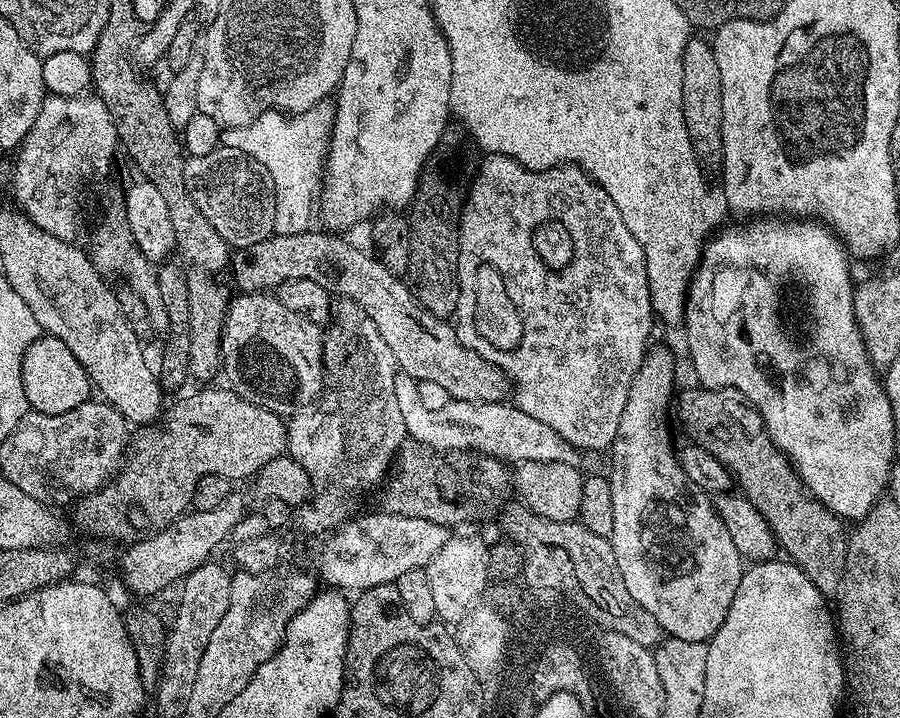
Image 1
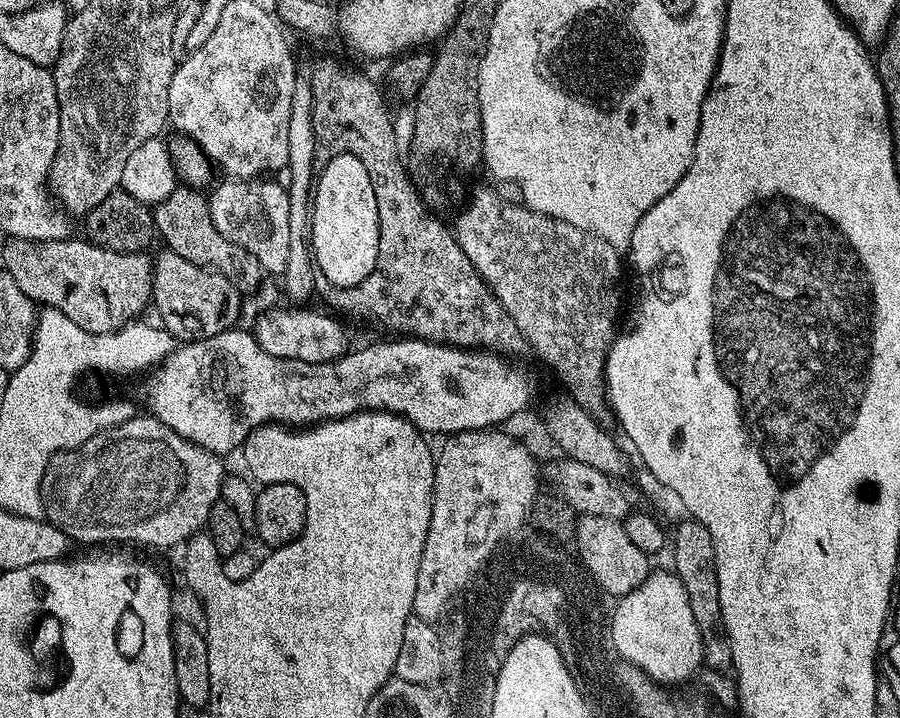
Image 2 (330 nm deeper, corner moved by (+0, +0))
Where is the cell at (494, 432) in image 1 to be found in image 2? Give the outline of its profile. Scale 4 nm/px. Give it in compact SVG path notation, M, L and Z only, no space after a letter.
M274 308L264 313L254 327L256 341L272 357L321 364L336 360L349 349L343 326L332 317L314 310Z

